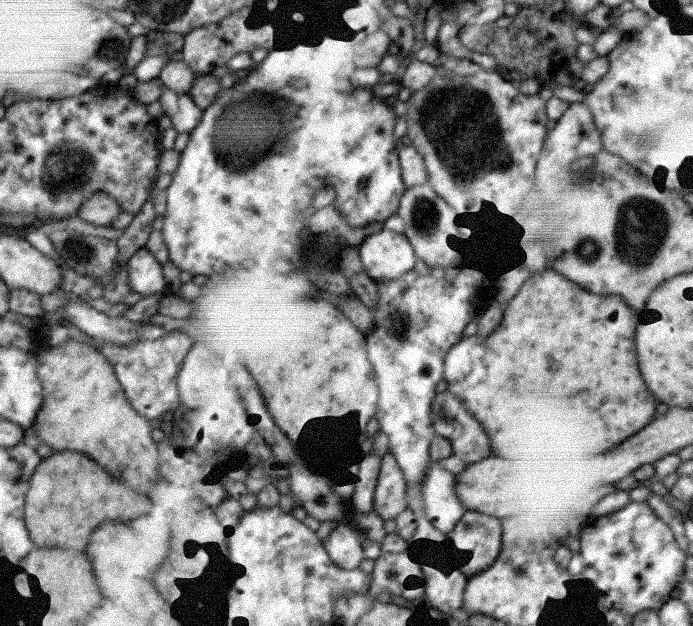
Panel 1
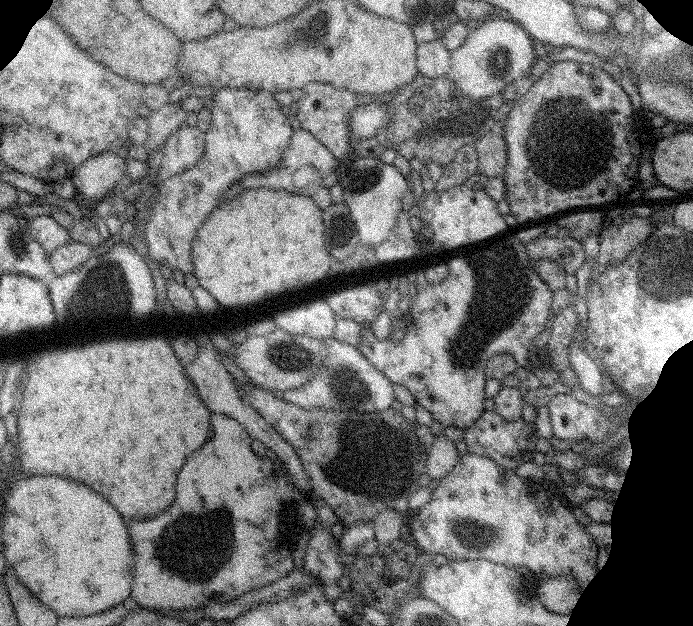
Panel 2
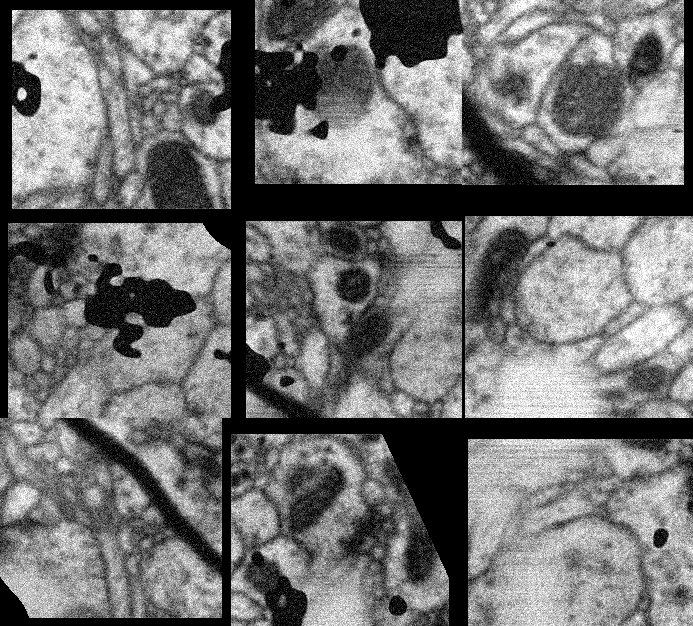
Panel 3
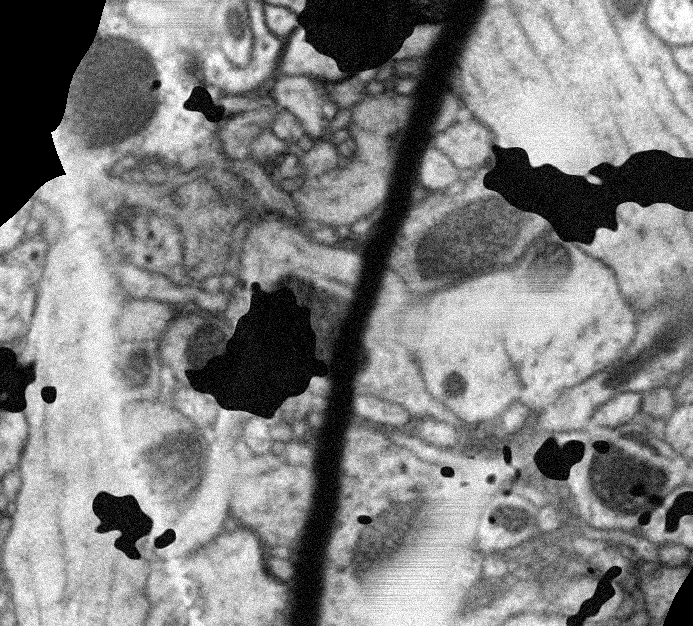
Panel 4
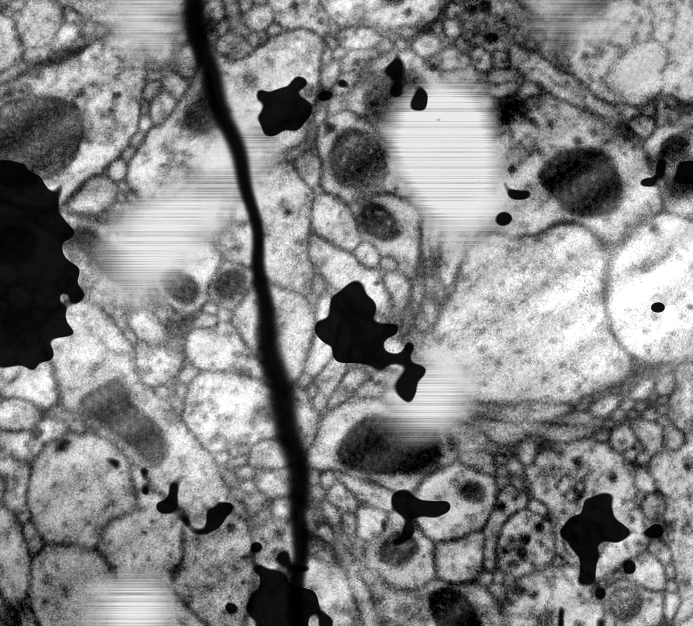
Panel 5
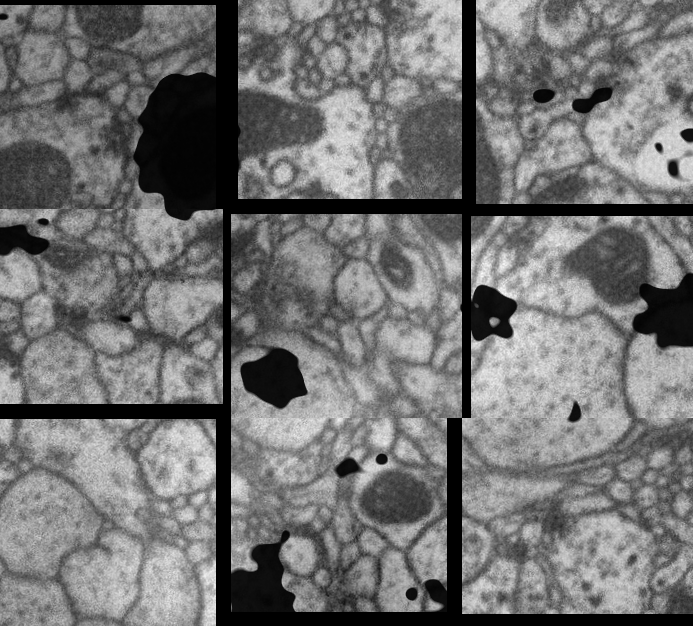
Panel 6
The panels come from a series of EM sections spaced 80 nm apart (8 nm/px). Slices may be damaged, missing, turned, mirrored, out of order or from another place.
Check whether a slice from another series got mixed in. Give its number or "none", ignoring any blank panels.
4

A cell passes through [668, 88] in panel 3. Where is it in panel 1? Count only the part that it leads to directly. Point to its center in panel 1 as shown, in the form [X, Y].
[384, 256]

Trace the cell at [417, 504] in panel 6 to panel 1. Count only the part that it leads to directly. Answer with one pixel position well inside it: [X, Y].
[441, 506]

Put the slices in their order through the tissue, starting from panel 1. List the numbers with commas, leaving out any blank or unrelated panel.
1, 6, 2, 5, 3

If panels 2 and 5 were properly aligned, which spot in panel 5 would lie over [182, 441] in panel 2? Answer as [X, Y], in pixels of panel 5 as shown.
[506, 250]

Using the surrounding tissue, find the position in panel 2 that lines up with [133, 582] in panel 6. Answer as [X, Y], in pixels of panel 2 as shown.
[168, 18]

